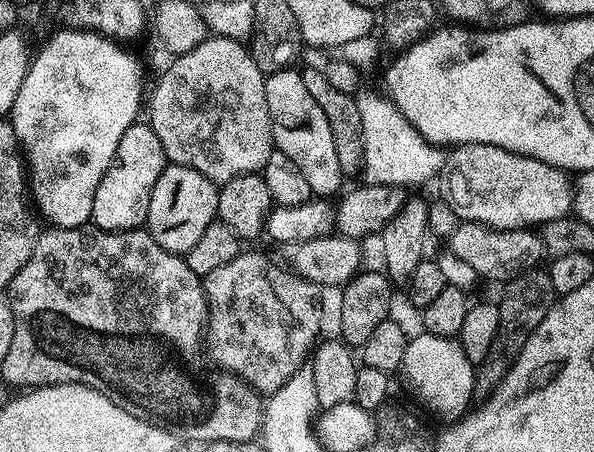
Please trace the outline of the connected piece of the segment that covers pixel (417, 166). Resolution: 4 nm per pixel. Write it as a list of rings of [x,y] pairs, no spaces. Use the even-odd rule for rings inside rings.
[[[386,94],[359,95],[357,102],[363,130],[363,170],[361,179],[373,187],[410,188],[410,183],[434,180],[443,170],[444,152],[420,135],[419,130],[395,108]]]

